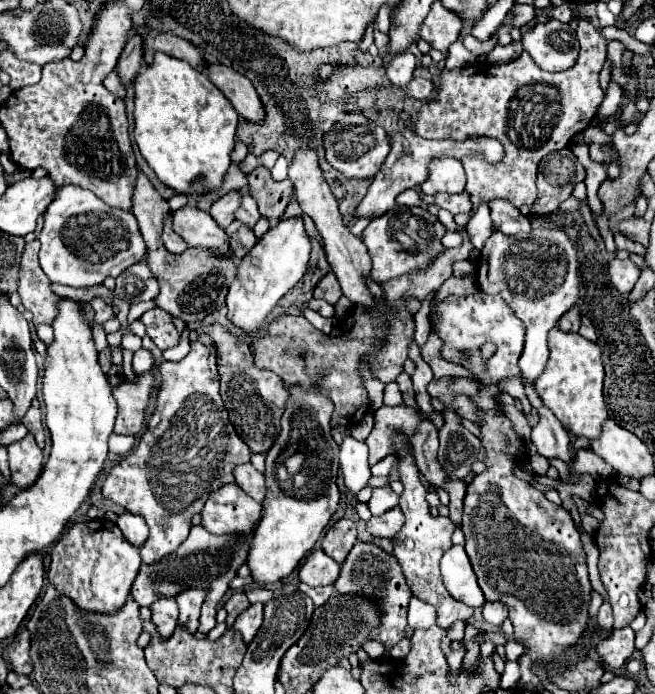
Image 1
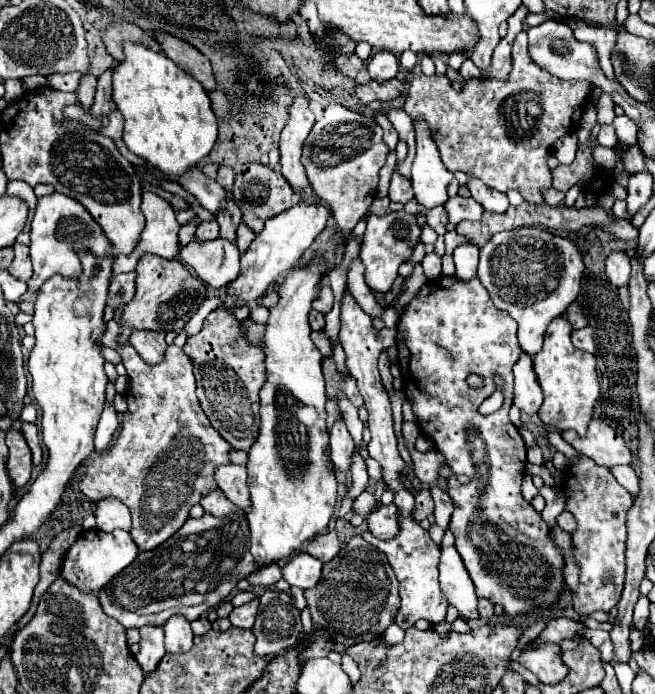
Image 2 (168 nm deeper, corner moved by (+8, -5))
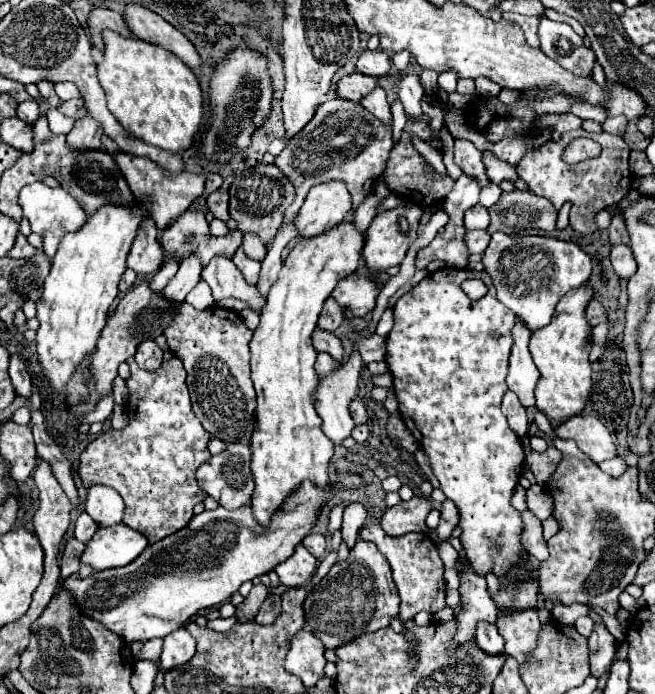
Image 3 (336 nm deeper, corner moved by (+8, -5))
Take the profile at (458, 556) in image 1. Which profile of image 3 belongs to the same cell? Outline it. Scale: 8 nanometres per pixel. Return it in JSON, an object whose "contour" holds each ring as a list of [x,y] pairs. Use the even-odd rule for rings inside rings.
{"contour":[[[478,622],[476,638],[478,638],[476,644],[482,648],[482,652],[486,652],[490,656],[504,654],[504,642],[502,642],[502,636],[498,634],[498,630],[494,628],[494,624]]]}

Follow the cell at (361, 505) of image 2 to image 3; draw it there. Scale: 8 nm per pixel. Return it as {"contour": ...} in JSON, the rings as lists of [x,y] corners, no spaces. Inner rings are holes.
{"contour":[[[360,502],[346,506],[340,532],[342,532],[342,542],[344,542],[348,548],[352,548],[352,546],[356,544],[358,532],[360,532],[360,528],[364,526],[364,522],[366,522],[366,508],[364,508]]]}

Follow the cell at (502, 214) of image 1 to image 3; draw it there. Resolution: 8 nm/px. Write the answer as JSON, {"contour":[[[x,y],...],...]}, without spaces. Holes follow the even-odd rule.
{"contour":[[[456,138],[454,144],[454,162],[470,176],[476,176],[480,186],[488,184],[488,176],[486,176],[486,168],[482,164],[482,152],[470,142],[470,140],[462,140]]]}

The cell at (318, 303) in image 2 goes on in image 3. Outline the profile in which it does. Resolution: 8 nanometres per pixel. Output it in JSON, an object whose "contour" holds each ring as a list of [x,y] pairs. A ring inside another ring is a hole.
{"contour":[[[330,296],[326,302],[324,302],[324,310],[320,314],[320,320],[318,320],[318,326],[320,330],[326,330],[326,332],[334,332],[344,320],[344,314],[342,314],[342,308],[338,306],[338,302]]]}

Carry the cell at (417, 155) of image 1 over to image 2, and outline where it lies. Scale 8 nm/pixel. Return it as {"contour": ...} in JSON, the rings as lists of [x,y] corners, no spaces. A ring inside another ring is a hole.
{"contour":[[[378,114],[378,116],[376,116],[376,122],[378,122],[378,124],[382,126],[382,130],[384,130],[384,142],[386,142],[388,150],[396,150],[396,144],[400,142],[396,128],[390,124],[390,120],[388,120],[384,114]]]}

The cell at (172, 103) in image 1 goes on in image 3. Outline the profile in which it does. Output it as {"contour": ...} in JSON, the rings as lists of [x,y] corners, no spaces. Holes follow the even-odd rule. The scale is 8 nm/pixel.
{"contour":[[[104,30],[104,60],[98,64],[98,80],[106,92],[108,108],[116,120],[136,138],[142,138],[146,144],[154,144],[168,152],[182,152],[192,144],[194,134],[202,124],[202,90],[194,72],[170,50],[148,44],[140,38],[120,36],[112,30]]]}

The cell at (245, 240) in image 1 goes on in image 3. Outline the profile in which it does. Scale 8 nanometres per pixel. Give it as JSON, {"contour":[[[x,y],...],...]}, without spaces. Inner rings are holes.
{"contour":[[[226,178],[226,182],[212,194],[208,194],[208,208],[210,212],[220,218],[220,220],[228,220],[228,186],[230,186],[230,178]]]}

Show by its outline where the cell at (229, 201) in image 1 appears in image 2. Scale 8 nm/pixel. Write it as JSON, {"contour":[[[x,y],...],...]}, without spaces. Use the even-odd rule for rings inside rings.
{"contour":[[[216,220],[200,222],[200,226],[196,230],[196,236],[200,240],[214,240],[214,238],[218,238],[218,222]]]}

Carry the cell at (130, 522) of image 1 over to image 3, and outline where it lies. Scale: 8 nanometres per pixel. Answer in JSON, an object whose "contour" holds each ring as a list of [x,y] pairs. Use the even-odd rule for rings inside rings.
{"contour":[[[90,486],[86,498],[86,512],[100,526],[114,526],[122,522],[124,502],[114,488],[108,486]]]}

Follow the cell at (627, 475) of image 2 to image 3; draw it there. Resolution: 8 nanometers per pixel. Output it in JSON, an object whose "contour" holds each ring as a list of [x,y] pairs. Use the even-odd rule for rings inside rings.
{"contour":[[[616,456],[616,458],[612,458],[612,460],[600,462],[598,468],[600,468],[602,472],[610,474],[610,476],[620,476],[620,474],[626,470],[626,464],[624,464],[624,460],[622,460],[620,456]]]}

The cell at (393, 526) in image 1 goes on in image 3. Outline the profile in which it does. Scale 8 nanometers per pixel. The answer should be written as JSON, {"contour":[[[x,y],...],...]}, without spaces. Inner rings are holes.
{"contour":[[[414,496],[408,502],[400,502],[388,508],[380,520],[382,528],[390,536],[402,536],[408,532],[430,532],[426,526],[426,516],[432,510],[432,502],[424,496]]]}

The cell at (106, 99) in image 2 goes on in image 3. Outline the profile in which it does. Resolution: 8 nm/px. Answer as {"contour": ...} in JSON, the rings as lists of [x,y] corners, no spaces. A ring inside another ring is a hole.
{"contour":[[[90,116],[86,118],[78,118],[72,132],[66,136],[66,144],[70,146],[70,150],[100,150],[102,142],[102,126],[98,126],[98,122]]]}

